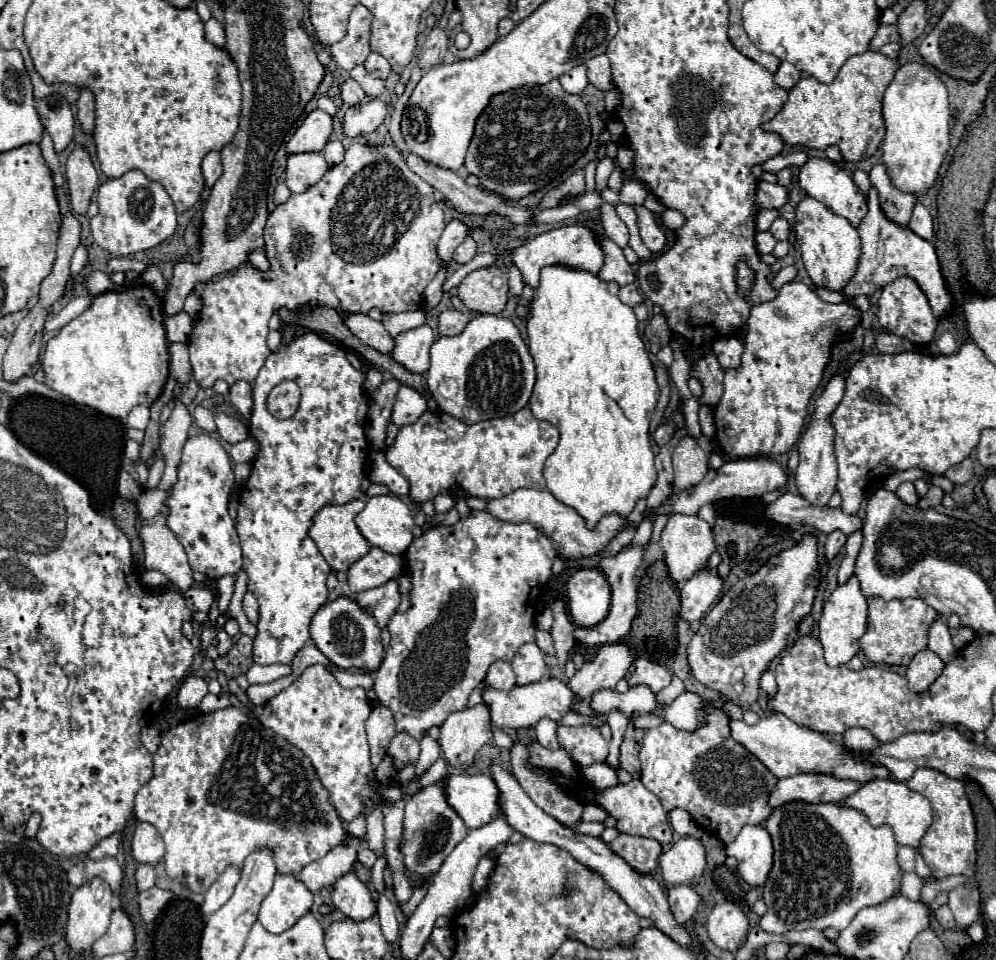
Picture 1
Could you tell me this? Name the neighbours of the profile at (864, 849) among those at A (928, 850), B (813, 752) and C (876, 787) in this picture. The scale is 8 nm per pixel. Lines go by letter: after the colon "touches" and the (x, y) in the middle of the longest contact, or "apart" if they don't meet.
A: apart
B: apart
C: touches (870, 823)

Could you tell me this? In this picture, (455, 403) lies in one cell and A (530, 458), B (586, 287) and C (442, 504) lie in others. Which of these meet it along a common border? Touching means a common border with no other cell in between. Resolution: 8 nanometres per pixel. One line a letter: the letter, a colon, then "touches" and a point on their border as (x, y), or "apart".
A: touches (478, 421)
B: touches (534, 370)
C: apart

